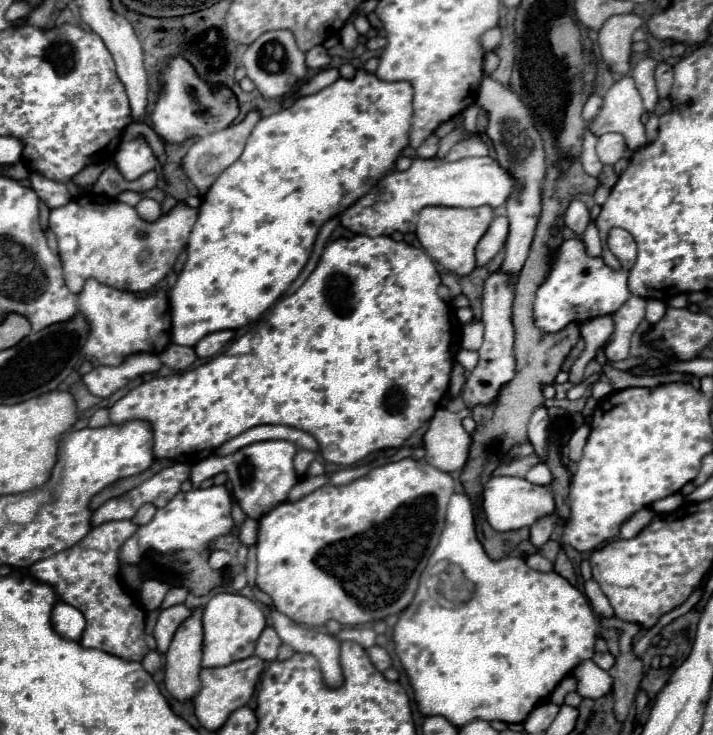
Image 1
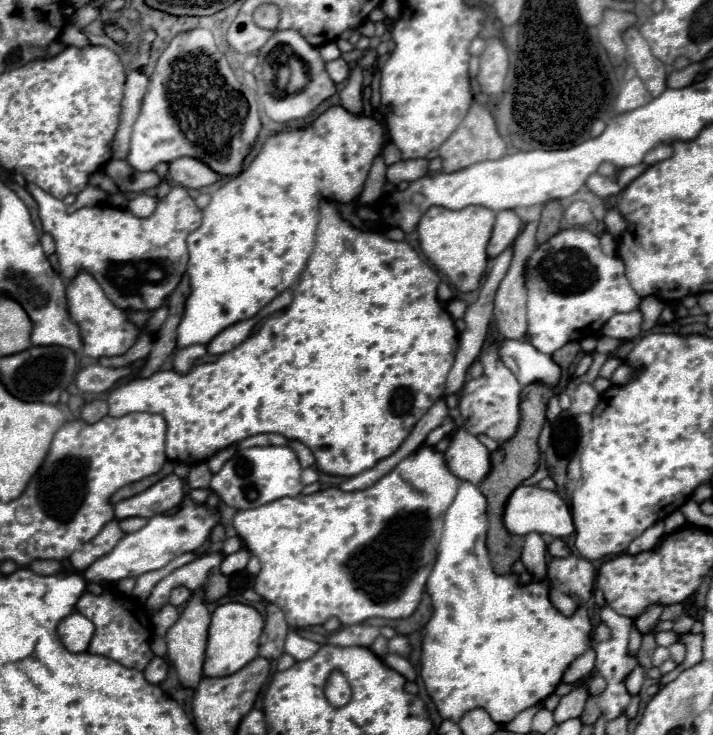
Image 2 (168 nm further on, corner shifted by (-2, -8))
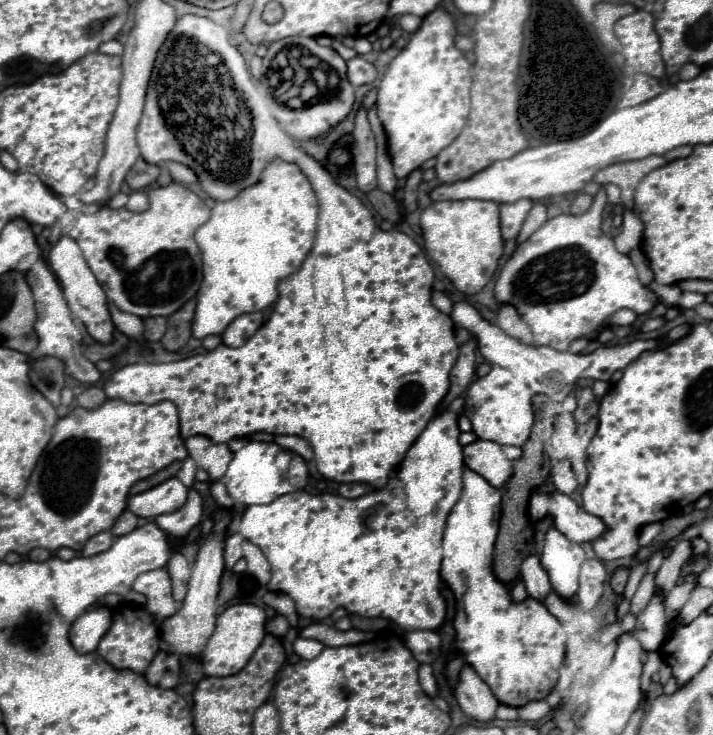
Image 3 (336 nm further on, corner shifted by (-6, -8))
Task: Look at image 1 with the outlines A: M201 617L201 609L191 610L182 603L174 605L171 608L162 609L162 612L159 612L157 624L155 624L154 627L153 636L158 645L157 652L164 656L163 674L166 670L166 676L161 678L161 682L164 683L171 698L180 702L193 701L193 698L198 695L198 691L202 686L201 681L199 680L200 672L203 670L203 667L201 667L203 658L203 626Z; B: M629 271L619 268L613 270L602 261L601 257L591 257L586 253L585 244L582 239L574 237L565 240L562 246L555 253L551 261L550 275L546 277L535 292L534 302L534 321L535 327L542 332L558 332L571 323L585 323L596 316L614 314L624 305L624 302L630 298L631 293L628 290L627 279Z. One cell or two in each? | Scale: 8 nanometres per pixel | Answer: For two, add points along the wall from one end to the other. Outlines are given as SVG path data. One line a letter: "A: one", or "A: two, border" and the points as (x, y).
A: two, border (193, 610), (173, 633), (173, 637), (164, 655)
B: one

